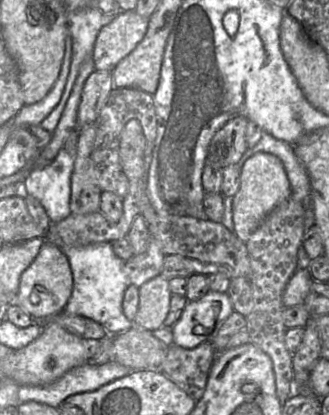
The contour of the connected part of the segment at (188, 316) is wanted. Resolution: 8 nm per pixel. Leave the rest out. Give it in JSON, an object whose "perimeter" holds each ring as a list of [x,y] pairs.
{"perimeter":[[[209,290],[202,298],[188,301],[176,322],[176,342],[173,344],[192,349],[211,341],[233,311],[226,292]]]}

